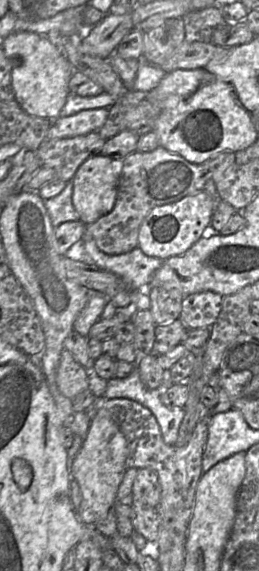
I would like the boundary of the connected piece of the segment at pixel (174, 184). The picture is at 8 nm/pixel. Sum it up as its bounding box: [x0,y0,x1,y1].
[85,145,235,255]

